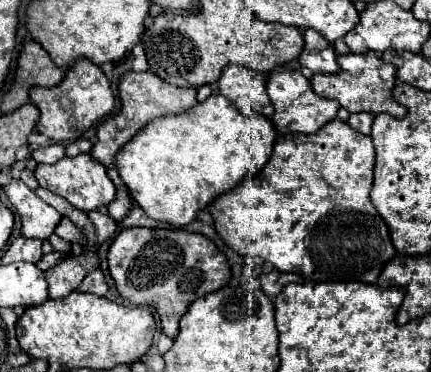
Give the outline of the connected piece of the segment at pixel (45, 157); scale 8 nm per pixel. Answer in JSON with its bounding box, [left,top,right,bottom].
[31,144,65,164]

